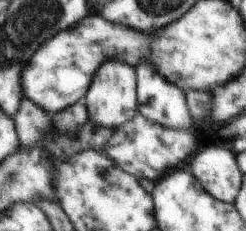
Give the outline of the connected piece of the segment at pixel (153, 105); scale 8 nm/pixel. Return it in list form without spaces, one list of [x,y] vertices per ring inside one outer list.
[[[148,62],[136,66],[138,113],[170,130],[188,130],[194,120],[185,91],[162,78]]]

